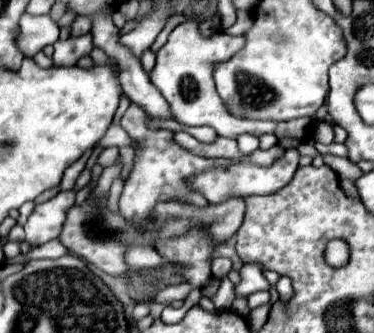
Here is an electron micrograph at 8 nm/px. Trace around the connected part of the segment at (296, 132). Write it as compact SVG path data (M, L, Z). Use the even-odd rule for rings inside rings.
M193 21L181 23L171 31L167 43L157 53L157 63L151 71L151 83L167 99L173 117L177 117L177 121L185 125L209 125L221 137L229 137L229 139L237 139L243 133L251 133L255 137L261 137L263 133L273 133L277 139L293 137L293 139L305 141L305 119L279 121L279 123L277 121L255 121L255 119L233 117L225 109L213 83L213 65L219 61L231 59L241 47L243 47L243 37L233 37L223 31L211 37L203 37L197 29L197 23Z

